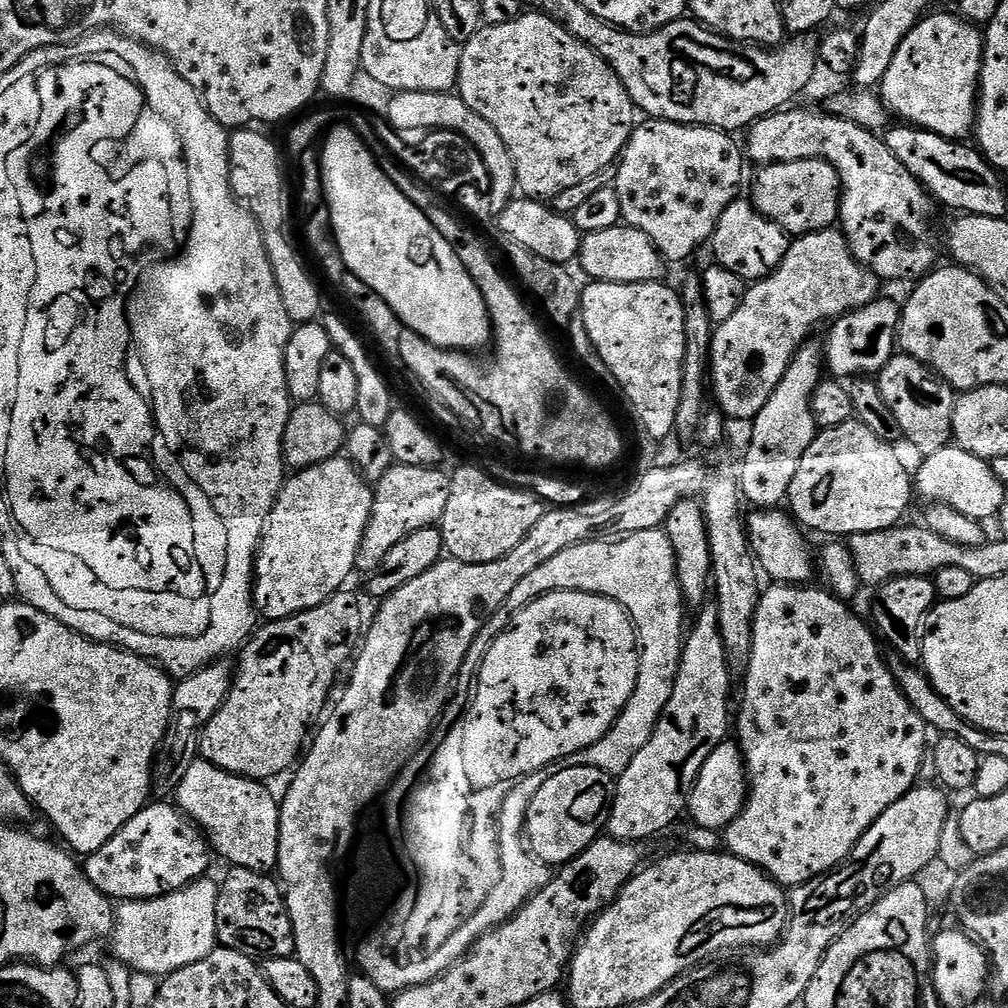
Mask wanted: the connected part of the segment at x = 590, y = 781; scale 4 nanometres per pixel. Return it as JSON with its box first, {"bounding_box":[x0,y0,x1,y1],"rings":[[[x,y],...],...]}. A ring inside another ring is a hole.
{"bounding_box":[524,767,614,866],"rings":[[[561,767],[560,772],[548,779],[546,786],[542,786],[538,794],[534,794],[528,807],[528,818],[524,822],[524,831],[526,840],[532,843],[530,848],[535,859],[543,860],[549,866],[563,866],[580,852],[585,852],[594,841],[600,839],[602,833],[607,829],[613,795],[614,780],[607,772],[597,768]]]}

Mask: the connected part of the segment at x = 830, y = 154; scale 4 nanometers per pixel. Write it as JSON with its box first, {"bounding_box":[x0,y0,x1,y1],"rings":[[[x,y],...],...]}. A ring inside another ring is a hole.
{"bounding_box":[746,106,936,281],"rings":[[[789,106],[778,112],[771,112],[769,116],[764,116],[760,120],[755,120],[747,129],[748,148],[746,144],[746,156],[749,161],[752,160],[756,166],[765,164],[777,164],[778,162],[798,162],[799,160],[825,160],[830,162],[830,166],[834,166],[834,170],[838,170],[838,178],[840,179],[840,219],[838,221],[839,231],[843,232],[844,238],[848,243],[848,249],[851,250],[853,258],[864,267],[868,268],[881,281],[887,280],[908,280],[911,276],[915,278],[923,277],[925,274],[933,271],[936,260],[936,244],[932,241],[932,208],[934,209],[934,201],[928,195],[921,184],[919,184],[910,174],[910,170],[906,170],[906,166],[902,166],[902,162],[898,162],[898,158],[894,158],[894,154],[890,154],[890,150],[886,146],[886,142],[873,129],[863,128],[854,122],[844,120],[841,116],[834,116],[827,111],[811,112],[808,108],[796,108],[797,106]]]}

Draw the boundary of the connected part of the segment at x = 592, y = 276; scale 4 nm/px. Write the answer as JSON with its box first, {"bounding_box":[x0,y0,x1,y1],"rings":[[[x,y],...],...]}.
{"bounding_box":[578,226,666,284],"rings":[[[617,226],[587,233],[580,242],[578,264],[584,267],[589,281],[601,284],[651,284],[663,277],[660,275],[663,274],[664,267],[666,267],[666,261],[654,246],[654,242],[650,242],[650,238],[646,238],[646,234],[642,234],[642,230],[627,226]]]}

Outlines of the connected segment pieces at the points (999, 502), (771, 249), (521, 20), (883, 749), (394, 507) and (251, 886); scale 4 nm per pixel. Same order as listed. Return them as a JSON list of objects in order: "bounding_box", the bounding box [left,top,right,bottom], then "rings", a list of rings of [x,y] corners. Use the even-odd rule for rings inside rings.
[{"bounding_box":[914,446,1006,522],"rings":[[[949,446],[942,450],[934,450],[923,457],[920,469],[914,472],[914,492],[924,502],[948,504],[958,514],[966,514],[966,518],[974,518],[981,522],[999,517],[1002,506],[1006,503],[1006,485],[994,474],[989,461],[978,458],[966,450]]]},{"bounding_box":[710,198,790,282],"rings":[[[737,198],[726,210],[722,210],[722,218],[718,218],[716,229],[710,241],[710,249],[715,263],[721,264],[730,274],[738,274],[745,282],[755,282],[766,278],[775,268],[780,266],[782,258],[786,258],[790,237],[770,218],[753,208],[747,199]]]},{"bounding_box":[456,12,638,202],"rings":[[[532,12],[529,16],[528,13],[522,14],[514,22],[506,22],[506,26],[481,27],[480,31],[474,34],[474,38],[466,41],[460,49],[460,72],[456,83],[458,95],[466,102],[466,106],[470,106],[474,114],[482,114],[482,118],[486,118],[486,122],[490,122],[490,126],[498,130],[498,138],[506,142],[506,150],[510,150],[510,158],[514,158],[517,189],[525,197],[544,202],[560,194],[562,190],[567,190],[578,182],[593,177],[604,168],[613,167],[620,153],[628,145],[629,138],[632,137],[632,130],[638,123],[638,109],[633,104],[626,86],[622,86],[618,74],[614,74],[611,66],[593,48],[587,48],[585,44],[578,42],[578,38],[571,36],[557,20],[552,20],[548,15],[537,12]]]},{"bounding_box":[722,582,930,889],"rings":[[[779,582],[765,587],[760,593],[760,601],[756,607],[756,617],[752,623],[752,653],[748,663],[747,672],[743,673],[744,701],[740,704],[740,721],[735,721],[734,732],[738,737],[740,750],[744,754],[748,769],[748,800],[744,809],[723,829],[722,844],[731,855],[750,862],[756,868],[761,868],[772,880],[789,889],[798,888],[808,884],[815,876],[823,876],[837,868],[852,853],[854,846],[874,826],[874,822],[894,802],[901,800],[912,788],[917,787],[920,776],[920,767],[925,767],[926,753],[930,748],[928,736],[930,729],[922,722],[918,710],[910,706],[892,670],[889,661],[884,661],[880,653],[881,641],[871,627],[868,628],[847,608],[849,606],[832,592],[823,587],[797,586],[795,584],[782,584]]]},{"bounding_box":[356,463,450,574],"rings":[[[397,463],[376,483],[372,493],[370,522],[362,534],[362,542],[358,546],[358,554],[356,555],[357,573],[371,574],[376,572],[378,566],[382,566],[382,562],[390,554],[390,550],[394,550],[394,546],[398,546],[398,542],[402,542],[402,538],[410,538],[410,534],[414,534],[414,530],[422,530],[423,528],[439,525],[442,514],[446,510],[446,498],[450,498],[450,490],[448,489],[449,477],[447,475],[443,476],[440,471],[439,467],[419,468],[418,466]]]},{"bounding_box":[216,868,296,961],"rings":[[[232,868],[224,884],[219,885],[216,907],[216,939],[219,947],[241,952],[244,956],[260,956],[261,961],[286,958],[296,951],[294,930],[288,913],[288,901],[281,885],[271,875]]]}]

